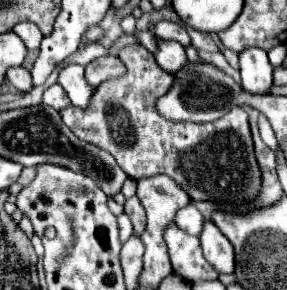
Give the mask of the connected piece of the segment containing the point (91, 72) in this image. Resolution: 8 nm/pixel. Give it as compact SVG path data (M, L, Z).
M102 56L86 66L86 82L92 88L96 88L106 78L122 76L122 74L124 74L124 64L120 64L118 56Z

